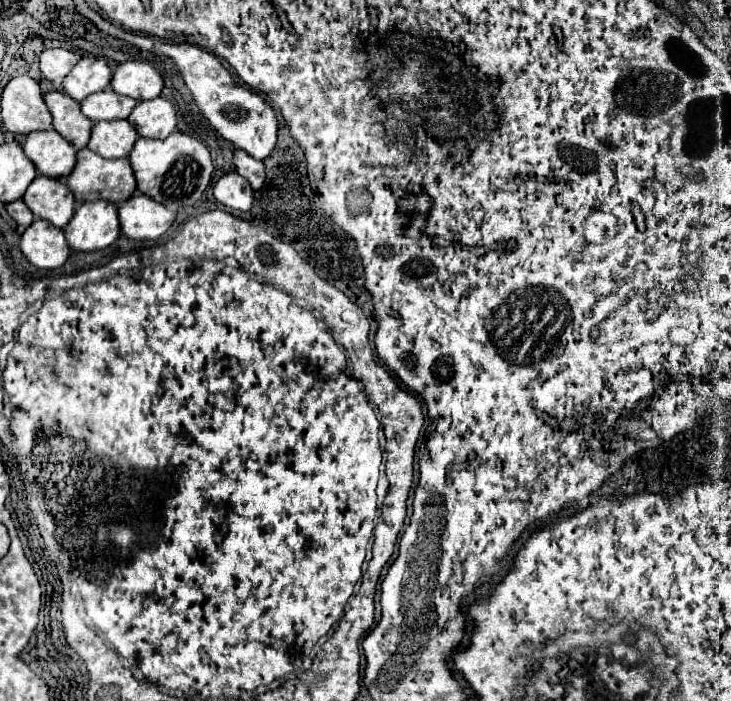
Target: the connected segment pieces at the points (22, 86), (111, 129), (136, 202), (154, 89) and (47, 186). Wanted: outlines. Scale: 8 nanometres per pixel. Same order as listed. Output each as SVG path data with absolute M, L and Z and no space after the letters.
M15 77L7 83L1 97L3 123L11 133L33 133L51 127L51 113L43 101L39 81L33 77Z
M127 119L117 121L97 121L91 131L89 149L105 159L127 157L137 141L137 131Z
M139 191L119 205L121 231L125 237L135 241L155 241L159 239L175 221L175 213L169 211L163 203L141 195Z
M127 61L117 67L111 79L111 89L137 101L153 99L163 91L163 75L149 63Z
M37 175L23 195L23 201L33 211L35 217L53 223L55 227L65 227L75 211L75 197L61 179L49 179Z

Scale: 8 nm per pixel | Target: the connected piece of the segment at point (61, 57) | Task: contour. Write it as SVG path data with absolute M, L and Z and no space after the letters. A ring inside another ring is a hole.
M45 49L41 53L41 73L49 81L61 81L69 75L69 71L79 63L79 55L69 49Z

